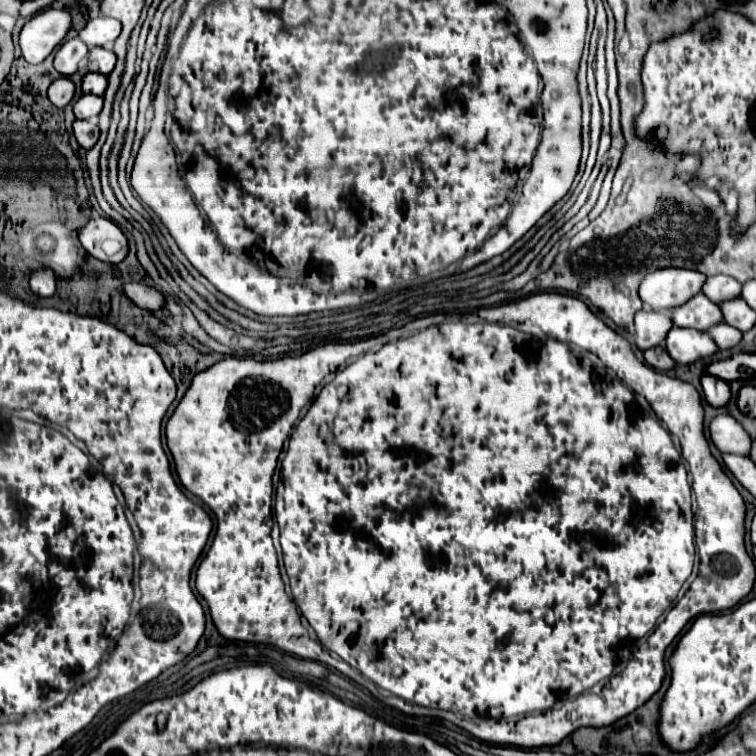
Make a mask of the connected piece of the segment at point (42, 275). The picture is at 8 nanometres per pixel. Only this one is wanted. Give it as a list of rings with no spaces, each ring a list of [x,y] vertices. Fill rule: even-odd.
[[[35,268],[29,274],[29,286],[39,296],[53,296],[55,294],[55,276],[49,268]]]

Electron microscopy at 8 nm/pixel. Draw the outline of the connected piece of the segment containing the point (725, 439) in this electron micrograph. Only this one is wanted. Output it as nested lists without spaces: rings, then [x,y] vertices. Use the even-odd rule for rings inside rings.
[[[717,414],[709,424],[709,434],[719,452],[749,454],[751,438],[733,416]]]

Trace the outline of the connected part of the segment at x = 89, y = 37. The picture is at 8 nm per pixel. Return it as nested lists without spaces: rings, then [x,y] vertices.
[[[99,16],[95,20],[89,20],[81,30],[79,30],[79,38],[89,46],[101,46],[111,50],[115,38],[121,32],[121,24],[115,18],[109,16]]]

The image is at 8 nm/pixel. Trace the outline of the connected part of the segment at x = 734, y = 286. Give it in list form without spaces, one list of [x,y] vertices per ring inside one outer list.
[[[709,276],[703,284],[703,294],[713,302],[723,302],[741,294],[741,284],[729,276]]]

